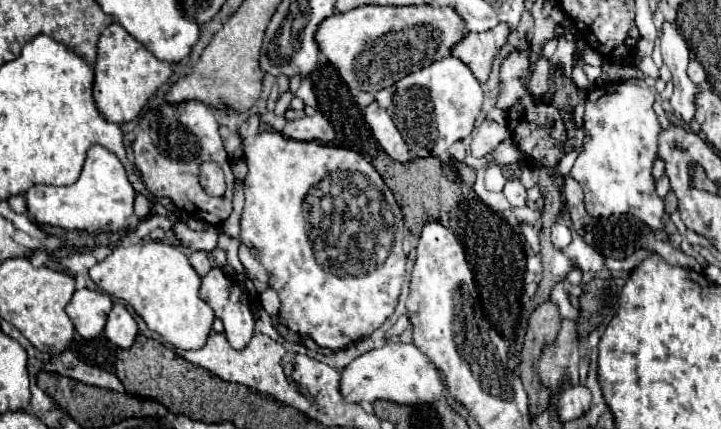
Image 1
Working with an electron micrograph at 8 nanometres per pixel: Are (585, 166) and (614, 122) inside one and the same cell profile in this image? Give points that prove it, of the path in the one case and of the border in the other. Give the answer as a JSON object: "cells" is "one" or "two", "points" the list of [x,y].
{"cells":"one","points":[[603,143]]}

